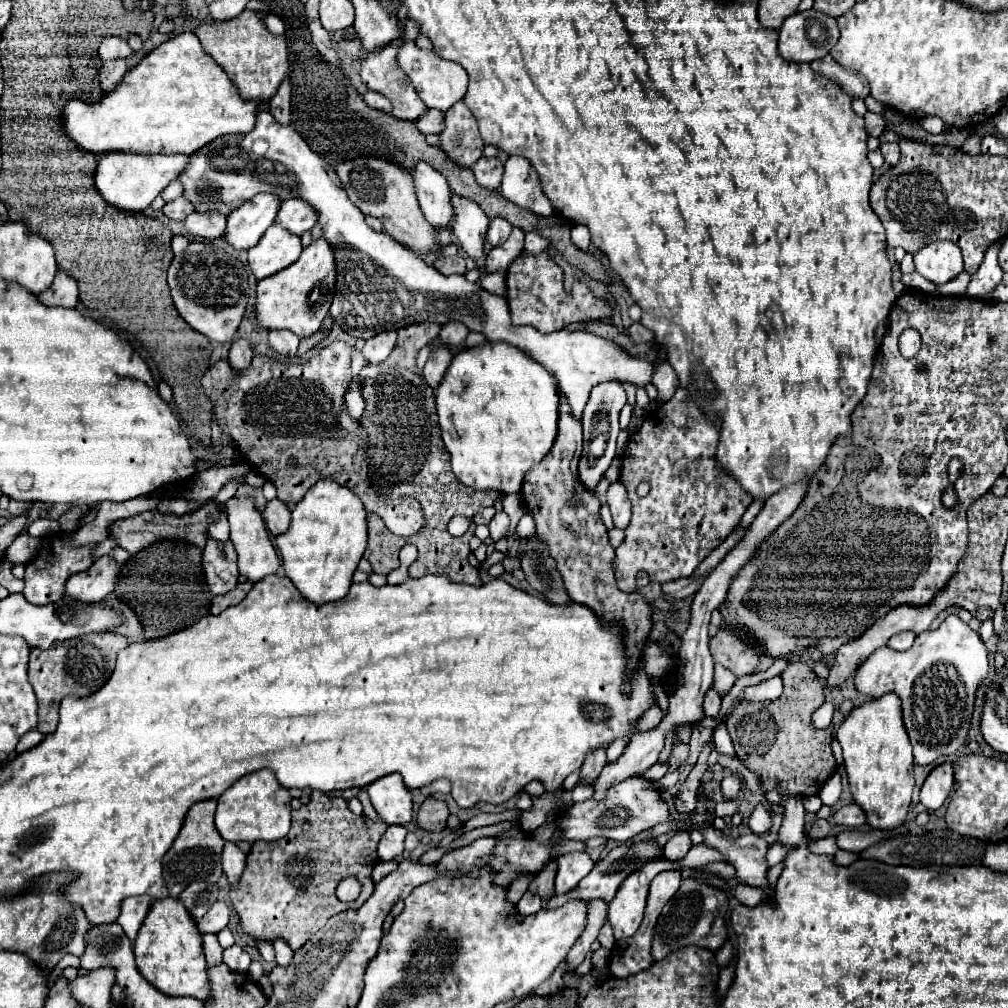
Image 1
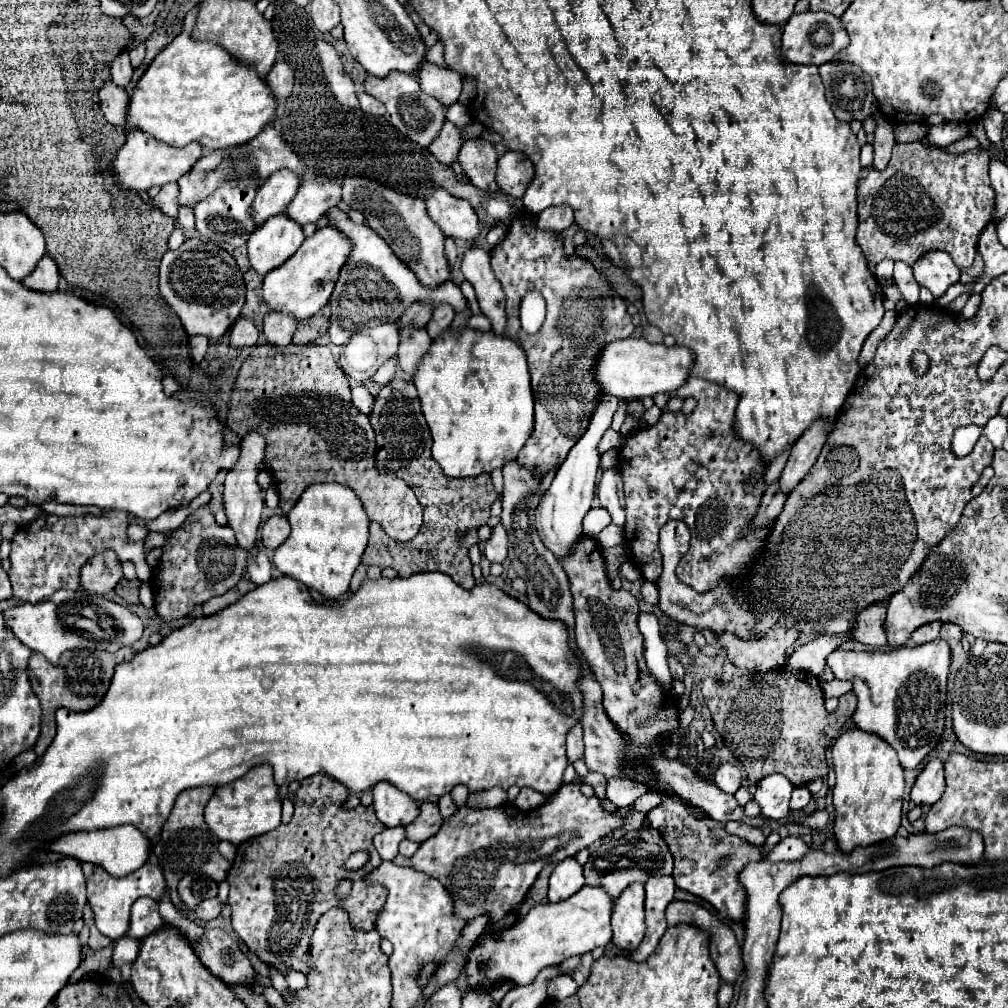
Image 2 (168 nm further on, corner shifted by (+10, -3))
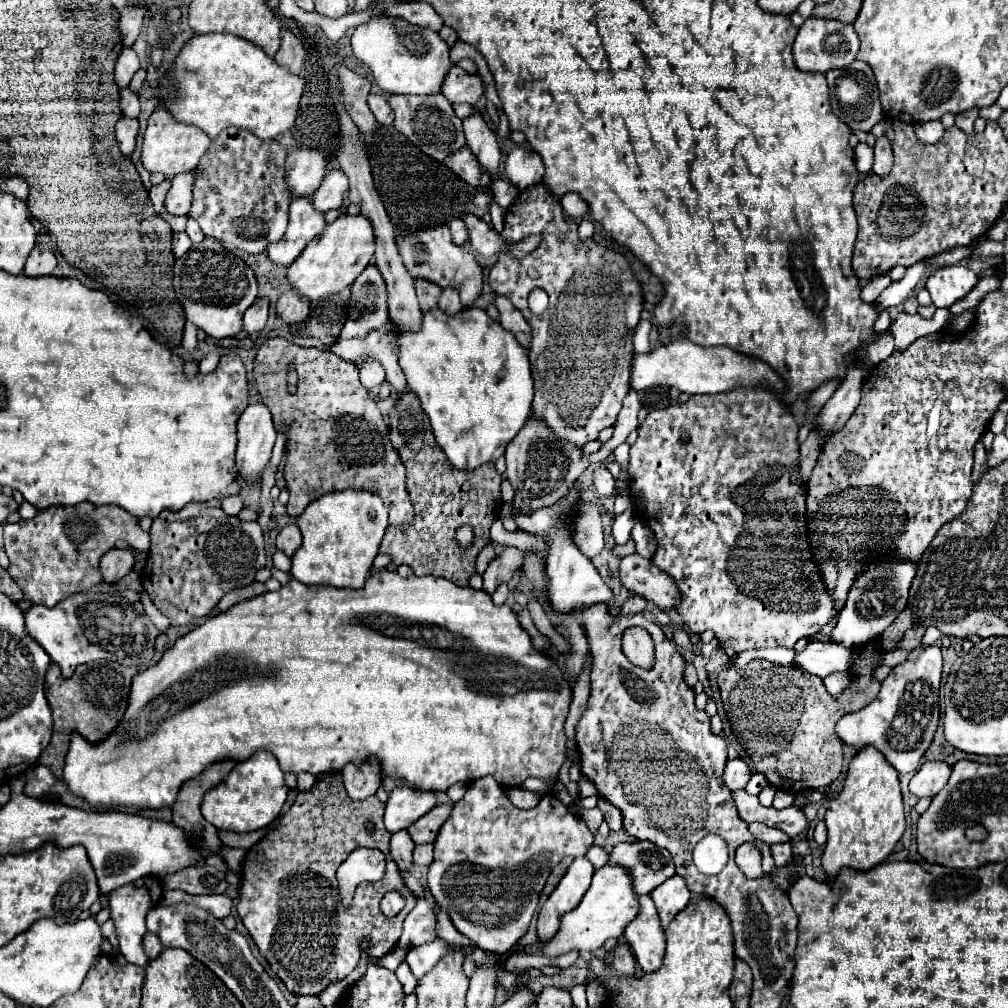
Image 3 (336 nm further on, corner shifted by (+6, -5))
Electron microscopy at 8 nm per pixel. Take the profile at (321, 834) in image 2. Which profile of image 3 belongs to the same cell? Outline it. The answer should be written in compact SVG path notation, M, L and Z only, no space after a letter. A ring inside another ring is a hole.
M324 771L316 777L316 785L310 791L300 791L296 795L296 801L292 803L290 811L282 817L280 827L270 831L258 845L254 845L252 849L246 851L246 857L242 863L242 887L240 887L236 911L240 915L240 921L248 929L250 937L254 939L256 947L260 949L262 957L270 963L272 971L282 979L282 983L294 995L318 995L328 983L350 975L360 959L358 941L362 937L370 941L368 955L372 955L372 957L384 957L400 939L402 921L414 907L416 897L404 885L400 871L398 871L394 859L390 857L390 851L388 851L390 833L386 831L386 827L382 823L382 815L384 815L384 803L380 803L376 797L352 801L344 789L342 773L340 771ZM366 821L372 821L376 825L374 835L366 833L366 829L364 829ZM358 847L380 849L386 855L386 873L380 881L360 883L356 887L352 905L348 909L344 909L338 899L336 869L352 853L352 849L358 849ZM390 891L398 891L406 901L404 909L394 917L386 917L380 911L380 901Z

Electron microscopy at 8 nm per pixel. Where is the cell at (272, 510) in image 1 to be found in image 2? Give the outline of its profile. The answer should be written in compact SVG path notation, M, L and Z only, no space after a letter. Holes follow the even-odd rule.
M272 515L262 527L262 543L268 549L280 547L290 535L290 523L284 515Z

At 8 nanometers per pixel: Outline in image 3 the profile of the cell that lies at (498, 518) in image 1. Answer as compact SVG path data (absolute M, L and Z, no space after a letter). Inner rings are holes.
M506 547L484 571L484 591L494 593L500 583L508 583L516 569L522 565L524 553L516 547Z

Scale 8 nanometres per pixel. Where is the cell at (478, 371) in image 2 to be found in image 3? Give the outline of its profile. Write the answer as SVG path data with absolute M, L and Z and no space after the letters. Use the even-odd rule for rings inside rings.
M438 307L424 313L422 329L418 333L398 331L400 367L406 373L408 387L422 401L422 409L432 421L432 431L438 447L446 453L448 461L462 471L472 471L488 461L504 455L506 445L516 437L532 413L532 369L528 351L504 329L498 321L490 319L482 309L464 309L454 317L444 315Z

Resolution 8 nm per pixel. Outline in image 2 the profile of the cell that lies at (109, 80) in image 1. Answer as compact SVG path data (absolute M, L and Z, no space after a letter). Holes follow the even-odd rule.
M112 81L104 83L104 87L100 91L100 107L102 107L102 113L108 123L112 123L114 127L126 125L124 119L126 119L126 111L128 111L128 95L122 87L114 85Z

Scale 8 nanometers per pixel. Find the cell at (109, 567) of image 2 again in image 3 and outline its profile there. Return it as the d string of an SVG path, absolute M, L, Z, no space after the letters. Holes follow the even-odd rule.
M112 549L100 559L104 583L118 583L134 565L134 555L128 549Z

